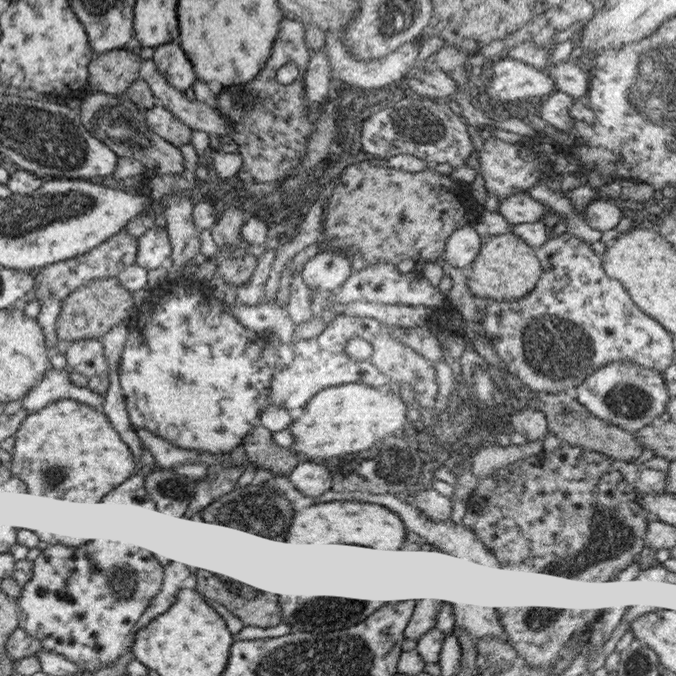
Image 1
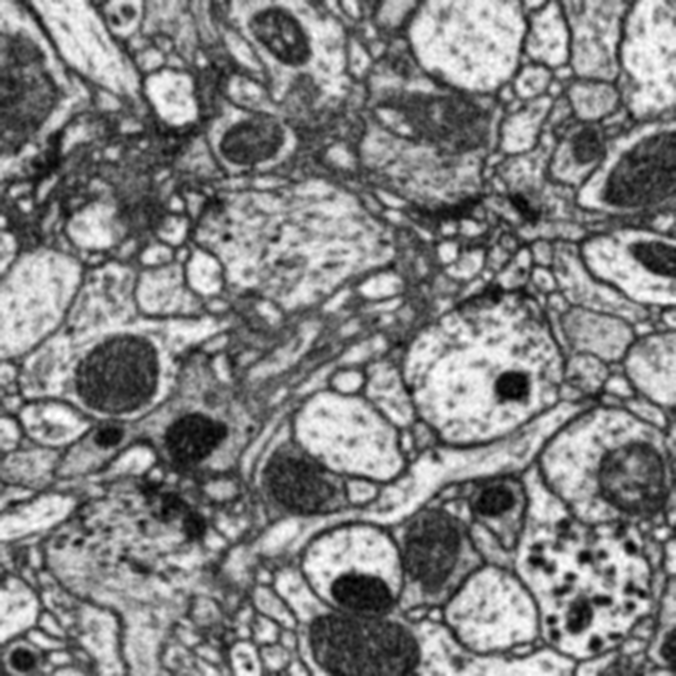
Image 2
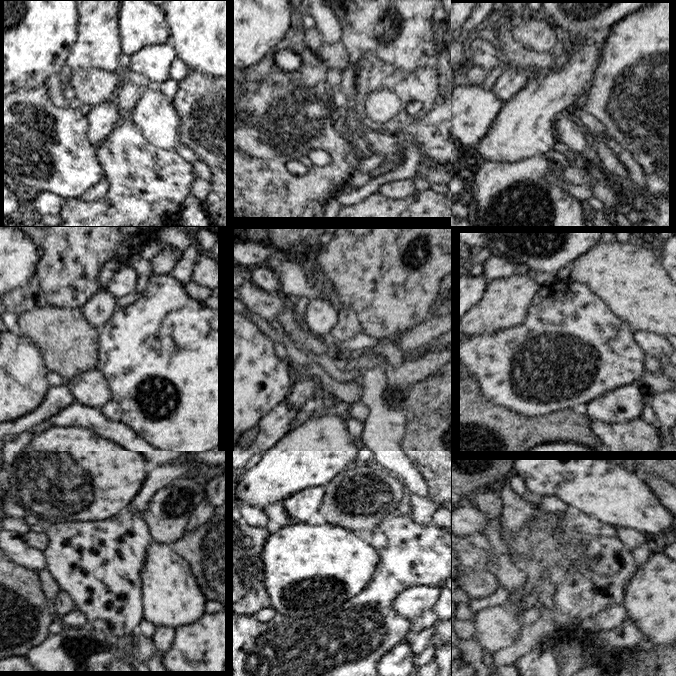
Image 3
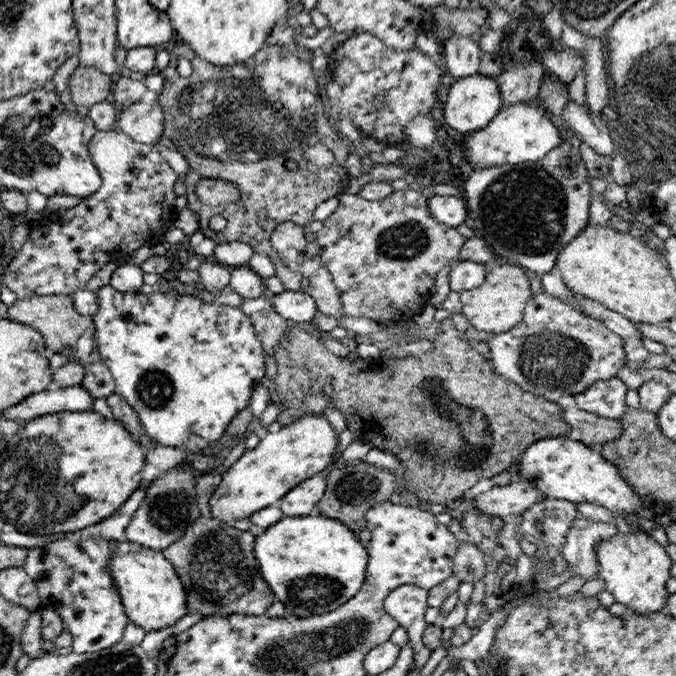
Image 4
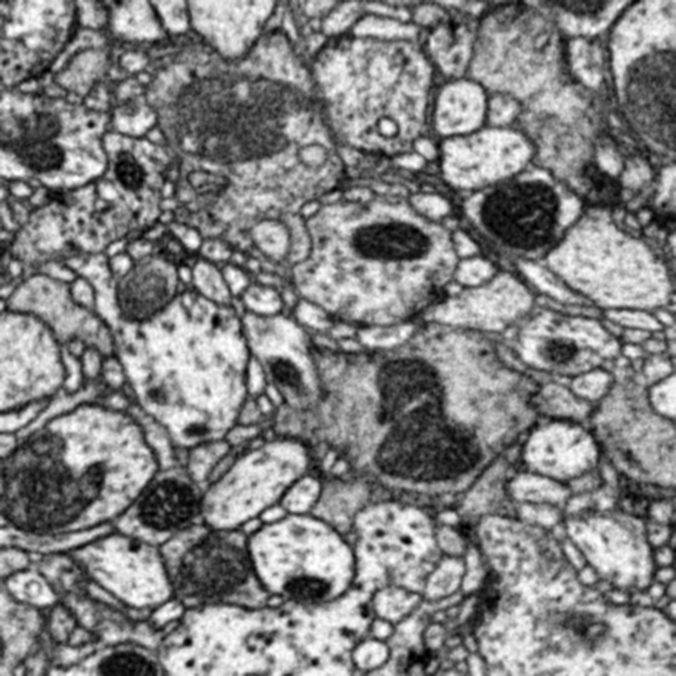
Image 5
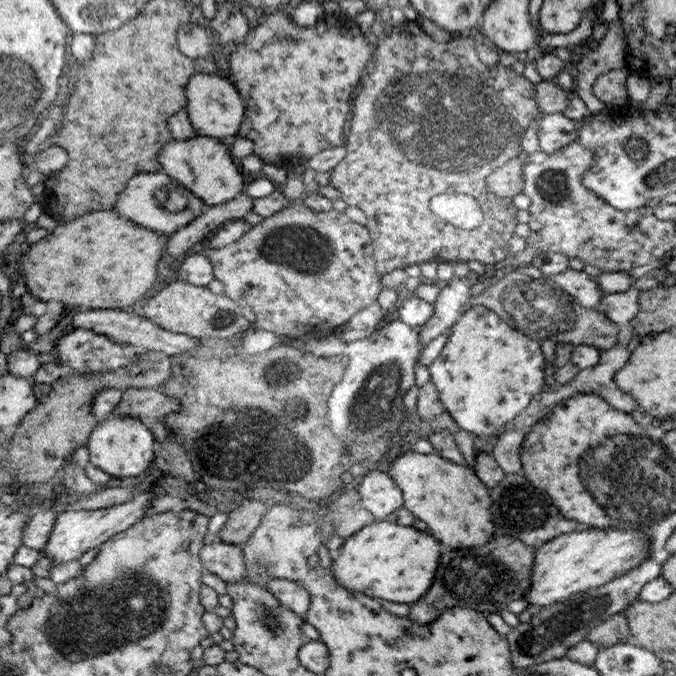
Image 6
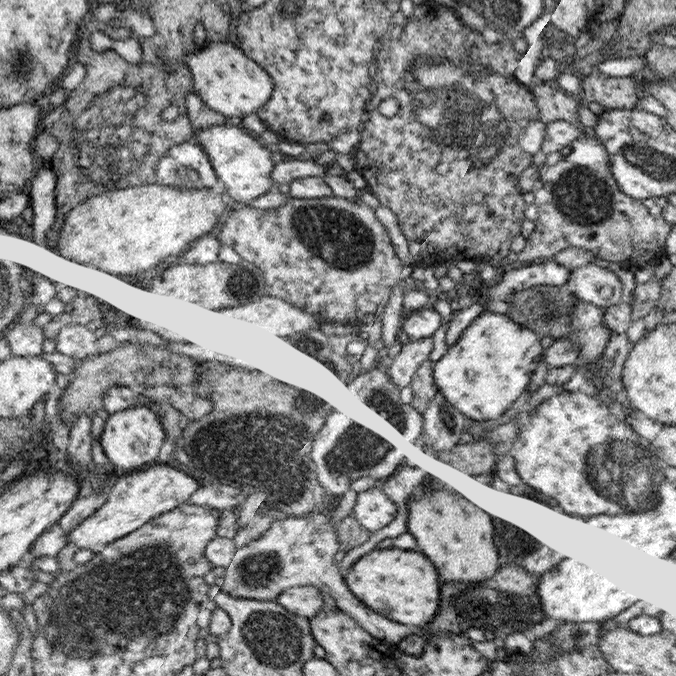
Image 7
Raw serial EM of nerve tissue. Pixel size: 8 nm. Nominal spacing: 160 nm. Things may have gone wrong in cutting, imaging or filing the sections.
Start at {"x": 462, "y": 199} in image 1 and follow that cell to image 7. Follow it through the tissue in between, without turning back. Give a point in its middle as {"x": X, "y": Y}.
{"x": 333, "y": 260}

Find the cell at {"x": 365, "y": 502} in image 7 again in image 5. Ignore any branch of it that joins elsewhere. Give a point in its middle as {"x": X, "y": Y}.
{"x": 299, "y": 499}

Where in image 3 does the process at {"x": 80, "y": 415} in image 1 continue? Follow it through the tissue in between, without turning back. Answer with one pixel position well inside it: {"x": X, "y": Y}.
{"x": 77, "y": 473}

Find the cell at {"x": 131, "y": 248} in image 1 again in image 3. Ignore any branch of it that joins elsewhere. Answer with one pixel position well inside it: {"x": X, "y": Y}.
{"x": 147, "y": 181}

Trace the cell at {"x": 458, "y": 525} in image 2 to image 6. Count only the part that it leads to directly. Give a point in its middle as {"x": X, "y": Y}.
{"x": 486, "y": 579}

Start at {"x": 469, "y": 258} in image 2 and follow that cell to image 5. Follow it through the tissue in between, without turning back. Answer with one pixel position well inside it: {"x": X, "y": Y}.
{"x": 282, "y": 347}

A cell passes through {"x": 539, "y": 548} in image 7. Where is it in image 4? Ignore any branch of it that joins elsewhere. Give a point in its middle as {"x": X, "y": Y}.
{"x": 169, "y": 507}

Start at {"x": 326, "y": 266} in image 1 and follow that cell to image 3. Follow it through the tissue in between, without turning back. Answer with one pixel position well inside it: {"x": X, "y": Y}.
{"x": 320, "y": 316}

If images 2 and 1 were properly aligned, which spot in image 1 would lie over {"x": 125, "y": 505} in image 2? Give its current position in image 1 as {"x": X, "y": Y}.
{"x": 549, "y": 486}

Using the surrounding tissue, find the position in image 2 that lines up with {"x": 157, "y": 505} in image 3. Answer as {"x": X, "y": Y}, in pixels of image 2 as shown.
{"x": 520, "y": 505}

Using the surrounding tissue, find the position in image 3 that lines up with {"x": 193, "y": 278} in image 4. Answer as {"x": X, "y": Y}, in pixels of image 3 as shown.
{"x": 190, "y": 282}

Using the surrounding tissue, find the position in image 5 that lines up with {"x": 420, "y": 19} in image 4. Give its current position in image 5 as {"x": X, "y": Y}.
{"x": 412, "y": 24}

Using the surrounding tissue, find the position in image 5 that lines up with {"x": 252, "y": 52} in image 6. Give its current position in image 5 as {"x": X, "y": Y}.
{"x": 415, "y": 56}

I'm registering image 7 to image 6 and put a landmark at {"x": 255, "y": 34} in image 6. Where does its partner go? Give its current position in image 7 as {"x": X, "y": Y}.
{"x": 269, "y": 7}

